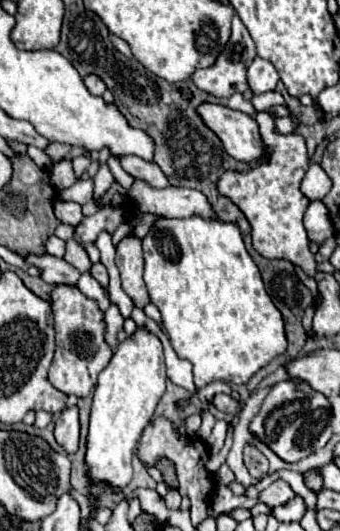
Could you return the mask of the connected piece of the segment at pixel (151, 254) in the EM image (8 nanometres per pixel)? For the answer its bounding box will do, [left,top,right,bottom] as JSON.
[142,217,288,387]

